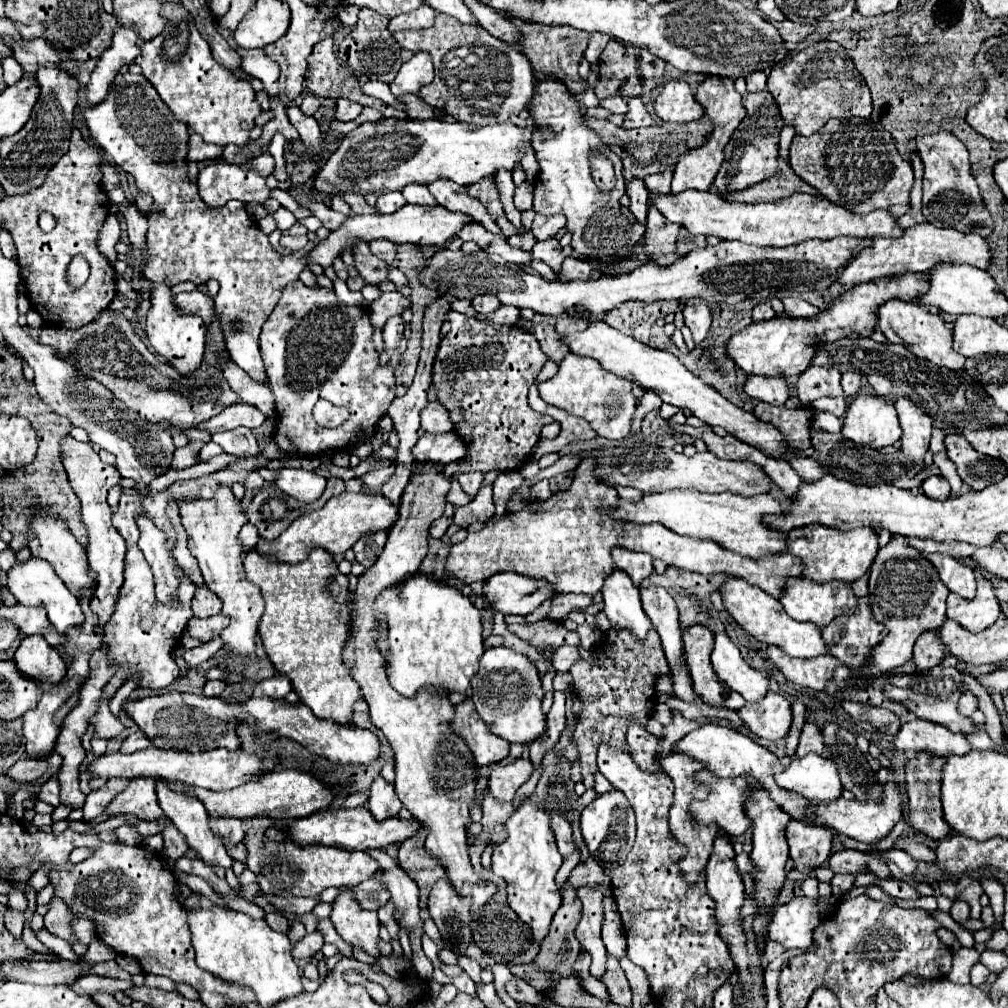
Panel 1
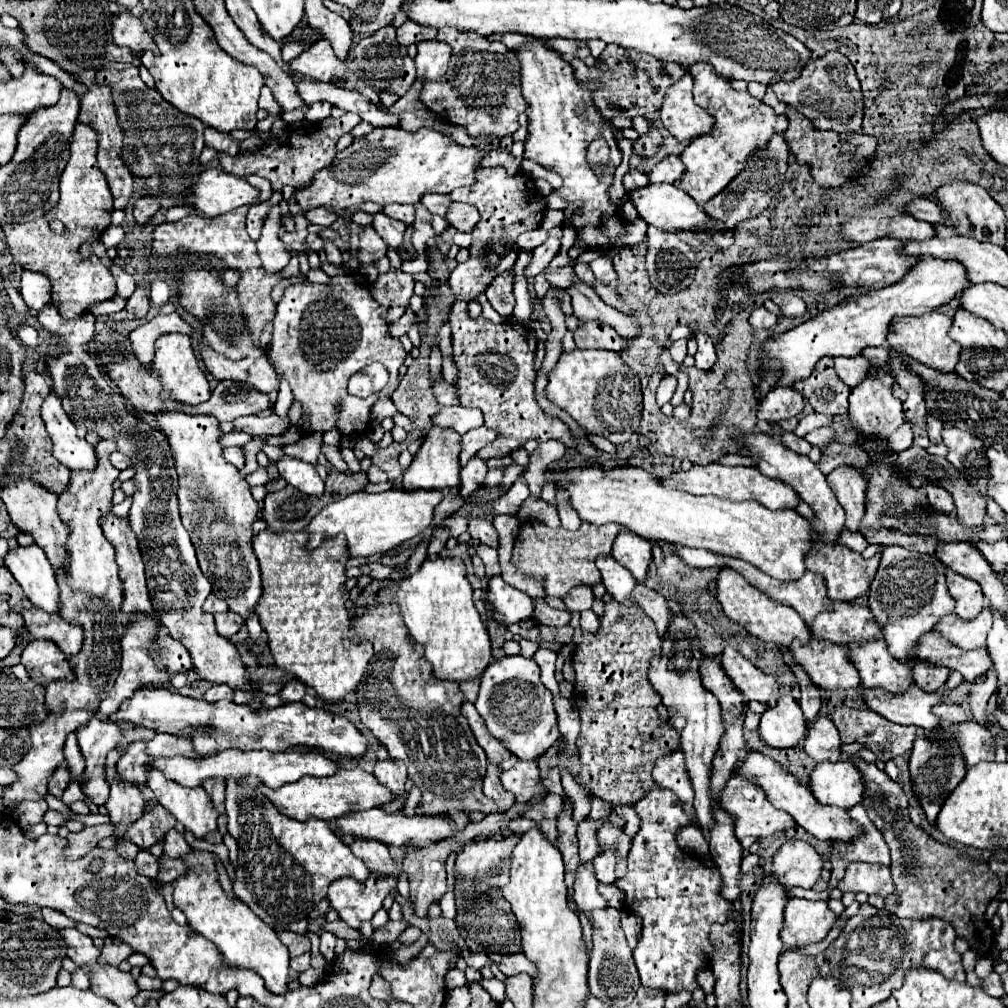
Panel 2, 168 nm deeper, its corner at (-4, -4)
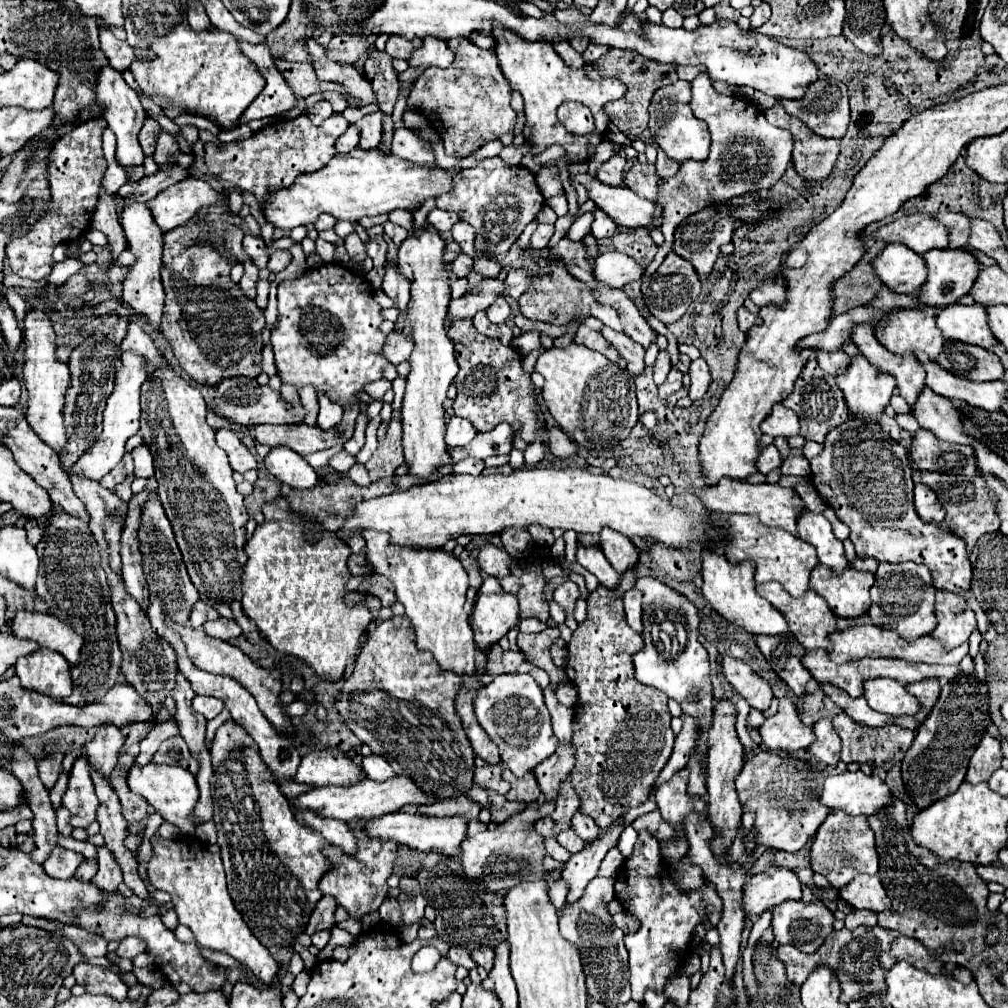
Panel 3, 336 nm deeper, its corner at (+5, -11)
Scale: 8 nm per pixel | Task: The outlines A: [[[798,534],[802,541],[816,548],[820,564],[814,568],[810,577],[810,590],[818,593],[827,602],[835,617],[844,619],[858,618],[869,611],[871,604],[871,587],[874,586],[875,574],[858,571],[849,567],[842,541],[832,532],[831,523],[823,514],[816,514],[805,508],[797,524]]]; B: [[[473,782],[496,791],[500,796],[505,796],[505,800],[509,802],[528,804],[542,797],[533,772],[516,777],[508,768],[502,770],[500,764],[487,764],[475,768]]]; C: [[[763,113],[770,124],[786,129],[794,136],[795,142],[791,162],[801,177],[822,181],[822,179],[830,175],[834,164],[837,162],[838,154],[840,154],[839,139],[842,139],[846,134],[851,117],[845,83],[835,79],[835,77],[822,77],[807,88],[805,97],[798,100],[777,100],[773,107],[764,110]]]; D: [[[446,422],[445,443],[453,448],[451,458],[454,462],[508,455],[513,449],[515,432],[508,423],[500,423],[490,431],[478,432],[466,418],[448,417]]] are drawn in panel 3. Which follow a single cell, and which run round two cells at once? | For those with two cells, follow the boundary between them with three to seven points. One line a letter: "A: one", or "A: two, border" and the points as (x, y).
A: two, border (820, 564), (824, 564), (836, 573), (848, 567)
B: two, border (503, 770), (501, 776), (510, 785), (505, 795)
C: two, border (781, 100), (781, 105), (787, 112), (799, 118), (812, 130), (821, 136), (838, 140)
D: two, border (478, 432), (464, 446), (453, 448)

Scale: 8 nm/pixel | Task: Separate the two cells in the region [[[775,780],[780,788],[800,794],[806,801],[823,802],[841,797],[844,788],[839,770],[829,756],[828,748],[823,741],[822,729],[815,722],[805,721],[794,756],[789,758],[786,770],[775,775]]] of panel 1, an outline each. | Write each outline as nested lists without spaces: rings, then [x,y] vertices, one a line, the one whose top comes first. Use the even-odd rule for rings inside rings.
[[[805,721],[794,755],[796,758],[803,758],[809,752],[815,752],[824,757],[829,756],[828,748],[823,741],[822,729],[813,721]]]
[[[815,752],[803,758],[790,757],[786,770],[775,775],[775,780],[780,788],[812,802],[837,800],[844,789],[832,757]]]

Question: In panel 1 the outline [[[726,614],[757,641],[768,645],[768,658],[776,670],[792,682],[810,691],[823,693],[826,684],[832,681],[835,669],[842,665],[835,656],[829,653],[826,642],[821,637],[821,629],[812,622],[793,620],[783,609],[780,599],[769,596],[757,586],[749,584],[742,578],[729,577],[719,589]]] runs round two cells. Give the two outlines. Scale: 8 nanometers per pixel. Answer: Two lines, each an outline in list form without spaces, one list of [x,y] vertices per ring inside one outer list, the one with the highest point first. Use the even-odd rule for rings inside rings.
[[[729,577],[719,589],[726,614],[757,641],[778,646],[783,653],[795,658],[813,658],[829,653],[826,642],[821,637],[821,629],[812,622],[793,620],[783,609],[780,599],[769,596],[757,586],[742,578]]]
[[[768,645],[768,658],[776,670],[784,674],[788,682],[792,682],[810,691],[819,690],[823,693],[826,684],[832,681],[835,669],[842,665],[832,654],[821,654],[813,658],[795,658],[783,653],[778,646]]]

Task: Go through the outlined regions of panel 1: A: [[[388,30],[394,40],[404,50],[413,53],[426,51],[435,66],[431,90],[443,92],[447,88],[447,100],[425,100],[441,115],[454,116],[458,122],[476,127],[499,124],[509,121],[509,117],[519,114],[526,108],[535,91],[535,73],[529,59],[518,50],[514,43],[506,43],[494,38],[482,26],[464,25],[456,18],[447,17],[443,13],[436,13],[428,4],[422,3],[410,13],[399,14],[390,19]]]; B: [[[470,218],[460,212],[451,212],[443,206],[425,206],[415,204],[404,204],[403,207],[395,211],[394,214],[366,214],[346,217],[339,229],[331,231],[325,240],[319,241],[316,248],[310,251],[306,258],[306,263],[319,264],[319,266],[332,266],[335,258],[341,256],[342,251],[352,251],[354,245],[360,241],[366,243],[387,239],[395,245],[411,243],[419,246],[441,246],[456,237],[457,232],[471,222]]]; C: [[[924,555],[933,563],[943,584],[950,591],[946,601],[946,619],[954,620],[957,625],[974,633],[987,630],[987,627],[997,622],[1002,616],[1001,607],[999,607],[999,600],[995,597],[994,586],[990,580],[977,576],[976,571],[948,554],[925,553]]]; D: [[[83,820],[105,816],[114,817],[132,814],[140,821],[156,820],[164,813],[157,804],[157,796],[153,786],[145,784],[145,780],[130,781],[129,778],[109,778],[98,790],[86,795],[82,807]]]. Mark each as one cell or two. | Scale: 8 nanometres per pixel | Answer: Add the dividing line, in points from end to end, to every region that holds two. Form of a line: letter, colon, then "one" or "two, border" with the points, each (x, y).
A: two, border (436, 13), (429, 27), (407, 29), (392, 33)
B: one
C: two, border (977, 576), (975, 578), (975, 594), (970, 599), (960, 597), (953, 592), (950, 593)
D: two, border (130, 781), (106, 806), (103, 811), (104, 813)

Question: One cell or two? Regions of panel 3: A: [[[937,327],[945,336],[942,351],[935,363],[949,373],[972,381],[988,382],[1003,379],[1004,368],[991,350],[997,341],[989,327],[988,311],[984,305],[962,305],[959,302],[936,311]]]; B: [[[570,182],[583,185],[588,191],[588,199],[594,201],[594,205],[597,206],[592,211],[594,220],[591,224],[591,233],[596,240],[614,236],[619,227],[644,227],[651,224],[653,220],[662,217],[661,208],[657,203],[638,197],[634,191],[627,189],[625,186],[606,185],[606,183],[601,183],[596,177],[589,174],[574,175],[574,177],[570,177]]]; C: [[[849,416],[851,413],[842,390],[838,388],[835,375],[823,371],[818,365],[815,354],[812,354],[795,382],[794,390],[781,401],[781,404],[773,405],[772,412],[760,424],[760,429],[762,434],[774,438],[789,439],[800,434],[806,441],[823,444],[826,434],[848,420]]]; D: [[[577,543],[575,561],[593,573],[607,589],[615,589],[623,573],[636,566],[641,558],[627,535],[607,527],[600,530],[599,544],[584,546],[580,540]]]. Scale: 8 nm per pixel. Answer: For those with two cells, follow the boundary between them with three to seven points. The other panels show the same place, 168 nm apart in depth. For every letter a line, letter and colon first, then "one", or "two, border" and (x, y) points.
A: two, border (945, 338), (949, 337), (953, 340), (977, 344), (990, 350)
B: two, border (596, 208), (599, 208), (617, 228)
C: two, border (781, 404), (789, 408), (798, 417), (799, 433)
D: two, border (599, 544), (598, 546), (609, 560), (609, 563), (621, 575)

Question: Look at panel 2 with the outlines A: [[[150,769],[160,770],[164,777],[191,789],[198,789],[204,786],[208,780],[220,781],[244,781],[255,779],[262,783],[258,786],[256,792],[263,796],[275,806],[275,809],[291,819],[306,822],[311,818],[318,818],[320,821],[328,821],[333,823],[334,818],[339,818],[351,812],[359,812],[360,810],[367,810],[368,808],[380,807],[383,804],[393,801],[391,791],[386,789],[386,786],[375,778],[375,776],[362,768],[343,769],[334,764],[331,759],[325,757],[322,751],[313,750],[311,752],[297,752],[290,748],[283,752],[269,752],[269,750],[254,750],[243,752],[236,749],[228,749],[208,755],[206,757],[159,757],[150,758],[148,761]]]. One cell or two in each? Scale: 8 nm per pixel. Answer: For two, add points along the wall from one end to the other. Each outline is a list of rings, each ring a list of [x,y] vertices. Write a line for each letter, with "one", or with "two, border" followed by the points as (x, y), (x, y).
A: two, border (339, 770), (320, 776), (303, 775), (276, 789), (262, 785)

